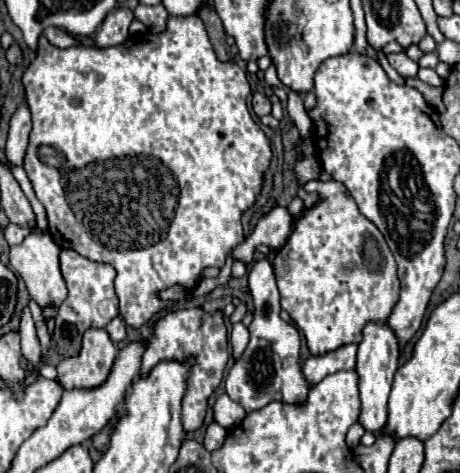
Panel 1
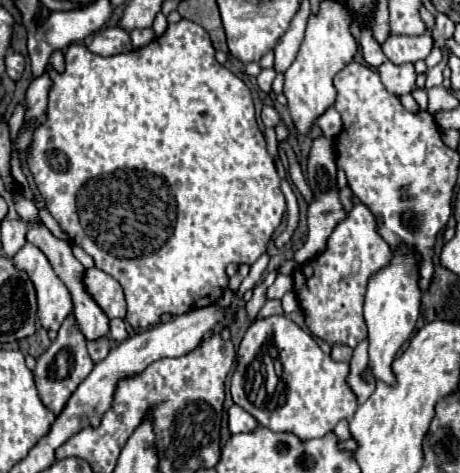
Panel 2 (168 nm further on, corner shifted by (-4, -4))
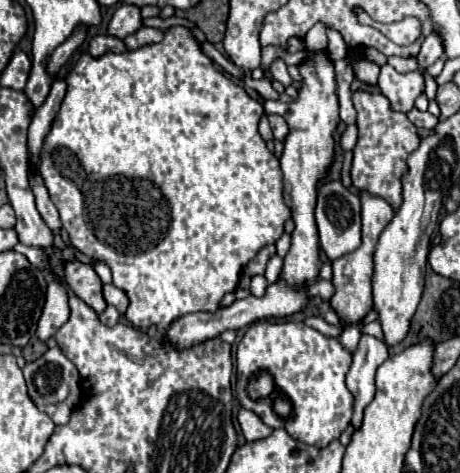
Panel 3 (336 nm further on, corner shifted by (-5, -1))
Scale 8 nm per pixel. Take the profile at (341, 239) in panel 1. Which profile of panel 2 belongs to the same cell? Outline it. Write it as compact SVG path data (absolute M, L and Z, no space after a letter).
M356 203L348 213L348 219L330 235L326 251L300 265L300 271L294 275L294 293L306 313L306 323L316 337L322 337L330 345L344 343L350 347L356 347L356 343L366 337L366 323L362 317L364 283L376 267L388 263L388 255L392 255L392 249L378 233L372 211L364 203Z

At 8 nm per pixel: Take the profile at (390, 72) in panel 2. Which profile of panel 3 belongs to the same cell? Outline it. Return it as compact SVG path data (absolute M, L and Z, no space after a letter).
M381 66L379 74L379 90L389 98L391 108L397 112L409 112L413 108L415 98L423 92L423 76L421 72L407 72L401 74L393 66Z

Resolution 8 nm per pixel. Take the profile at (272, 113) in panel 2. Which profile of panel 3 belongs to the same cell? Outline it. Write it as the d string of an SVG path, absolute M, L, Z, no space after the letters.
M269 114L267 118L269 118L269 124L271 124L271 128L273 128L273 134L275 134L275 138L279 138L279 140L285 140L285 136L287 136L287 132L289 132L289 128L287 128L287 122L285 122L281 116L277 116L277 114Z

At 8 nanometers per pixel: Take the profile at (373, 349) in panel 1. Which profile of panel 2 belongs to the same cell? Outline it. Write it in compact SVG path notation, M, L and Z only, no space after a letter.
M400 243L392 259L386 267L378 269L370 279L366 287L366 301L364 301L364 319L368 325L368 341L370 341L370 367L376 379L384 379L384 383L392 383L392 369L390 363L400 351L400 345L410 339L418 315L420 315L420 299L422 291L418 287L416 279L408 279L408 263L412 261L414 251Z

